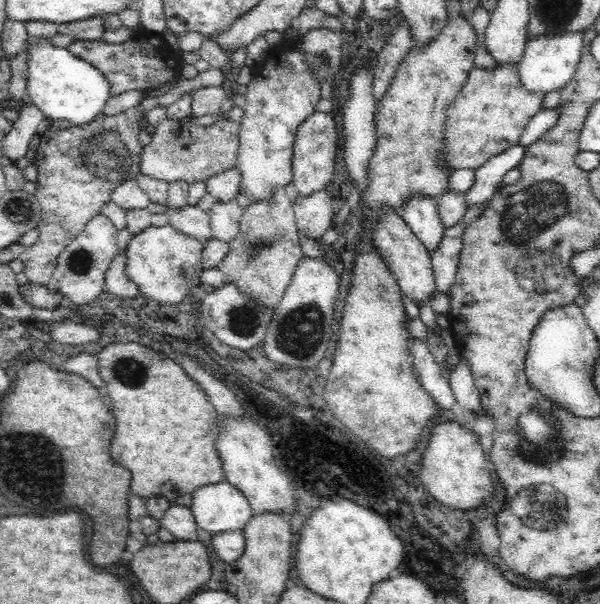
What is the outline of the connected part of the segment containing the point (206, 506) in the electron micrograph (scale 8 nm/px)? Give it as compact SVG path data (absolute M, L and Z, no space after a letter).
M227 481L197 488L191 501L189 509L197 527L212 534L242 530L252 517L245 496Z

